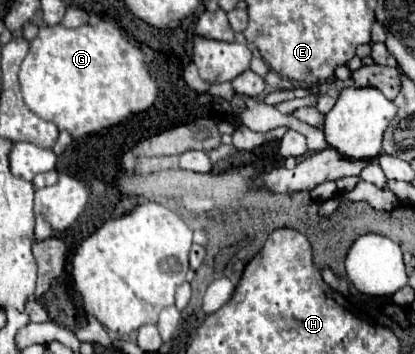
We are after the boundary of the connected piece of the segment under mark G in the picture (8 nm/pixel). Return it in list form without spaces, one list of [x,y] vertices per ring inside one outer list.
[[[98,22],[96,26],[80,26],[68,30],[64,26],[42,28],[30,42],[30,52],[20,68],[20,88],[28,108],[44,120],[54,122],[60,130],[68,130],[74,138],[100,132],[122,122],[130,114],[148,110],[158,94],[156,82],[144,66],[142,50],[132,44],[116,22]]]

